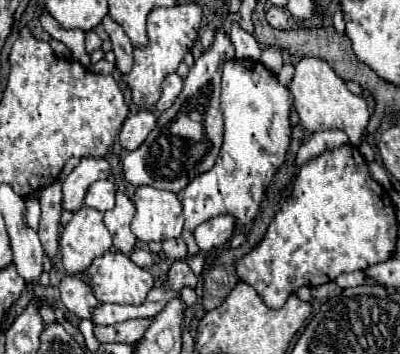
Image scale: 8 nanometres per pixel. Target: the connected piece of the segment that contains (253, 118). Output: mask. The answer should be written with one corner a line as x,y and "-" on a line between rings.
231,59
223,65
221,111
225,119
223,145
217,163
207,173
197,175
181,193
185,227
181,237
187,243
189,255
197,255
193,231
203,221
221,213
237,217
239,225
247,225
259,211
265,197
265,185
283,165
291,143
291,109
293,95
279,79
253,59

